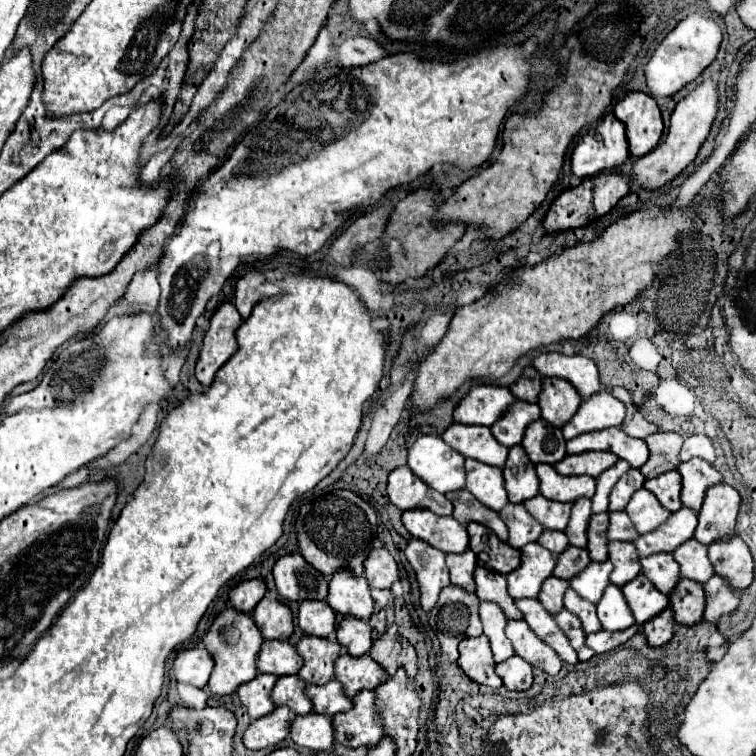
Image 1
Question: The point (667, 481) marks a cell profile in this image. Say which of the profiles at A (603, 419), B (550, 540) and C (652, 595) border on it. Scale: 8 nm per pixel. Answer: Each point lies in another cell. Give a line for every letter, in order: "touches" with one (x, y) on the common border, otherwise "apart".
A: apart
B: apart
C: apart

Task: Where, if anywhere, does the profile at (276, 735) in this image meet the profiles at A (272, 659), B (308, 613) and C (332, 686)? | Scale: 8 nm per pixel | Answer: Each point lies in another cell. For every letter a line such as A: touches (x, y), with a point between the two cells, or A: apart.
A: apart
B: apart
C: apart

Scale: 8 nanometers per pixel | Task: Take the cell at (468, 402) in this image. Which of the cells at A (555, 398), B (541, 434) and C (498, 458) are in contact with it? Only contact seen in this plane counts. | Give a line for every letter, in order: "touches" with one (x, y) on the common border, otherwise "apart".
A: apart
B: apart
C: touches (471, 424)

